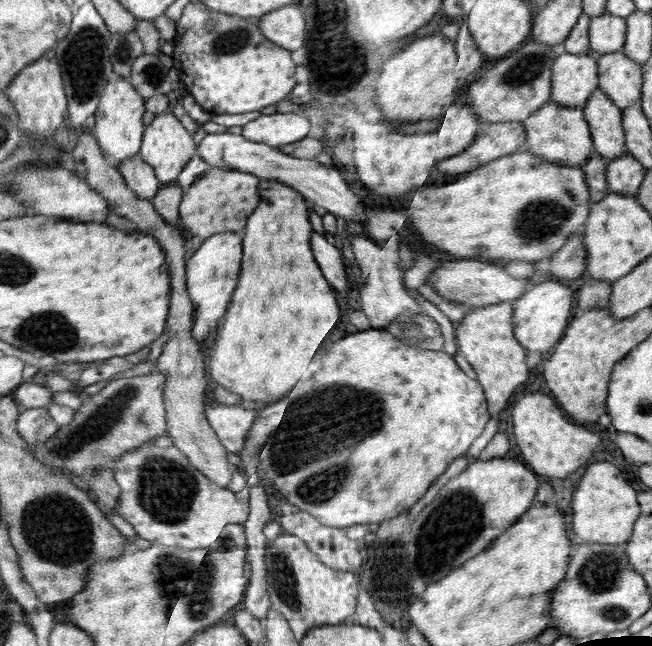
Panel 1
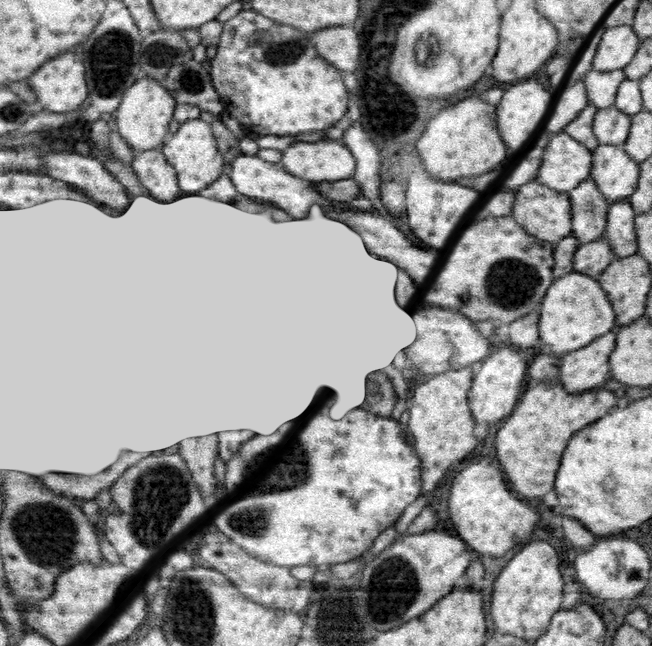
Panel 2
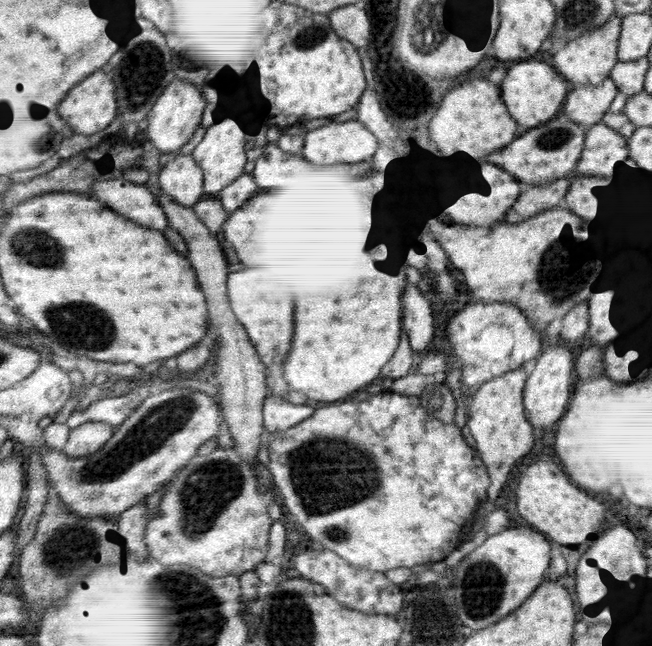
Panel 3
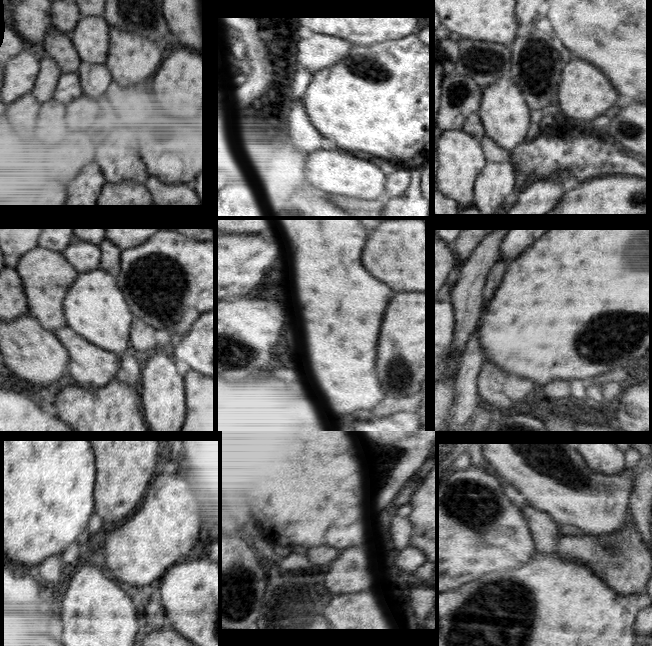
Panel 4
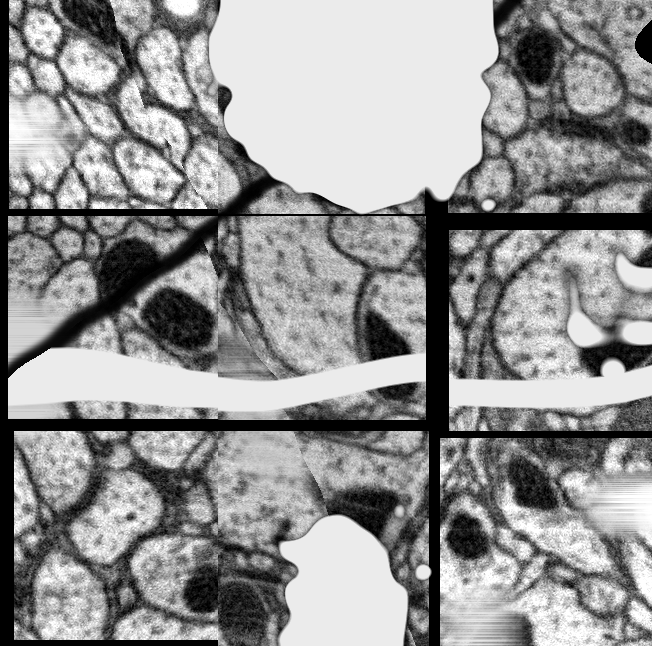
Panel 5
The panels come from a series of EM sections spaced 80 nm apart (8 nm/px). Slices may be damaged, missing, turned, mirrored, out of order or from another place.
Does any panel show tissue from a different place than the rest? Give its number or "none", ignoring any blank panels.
none

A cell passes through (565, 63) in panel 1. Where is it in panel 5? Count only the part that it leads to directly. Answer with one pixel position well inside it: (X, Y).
(95, 165)

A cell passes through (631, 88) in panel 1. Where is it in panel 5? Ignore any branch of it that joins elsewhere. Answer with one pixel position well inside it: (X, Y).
(45, 162)

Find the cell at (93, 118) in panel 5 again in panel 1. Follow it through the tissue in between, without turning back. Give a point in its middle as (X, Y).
(554, 23)

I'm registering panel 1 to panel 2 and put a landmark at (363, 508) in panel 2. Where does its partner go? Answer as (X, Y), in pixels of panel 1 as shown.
(433, 444)

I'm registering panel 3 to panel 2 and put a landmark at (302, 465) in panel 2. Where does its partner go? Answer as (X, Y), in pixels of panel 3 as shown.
(381, 473)

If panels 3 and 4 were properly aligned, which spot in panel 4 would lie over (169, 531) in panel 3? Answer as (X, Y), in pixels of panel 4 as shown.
(514, 545)

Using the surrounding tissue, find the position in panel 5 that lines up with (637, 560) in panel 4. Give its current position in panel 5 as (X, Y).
(619, 592)

